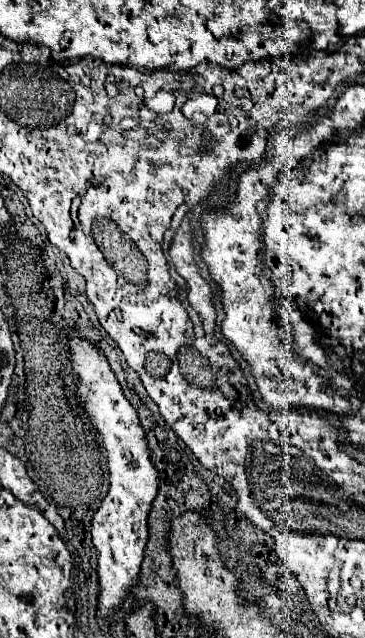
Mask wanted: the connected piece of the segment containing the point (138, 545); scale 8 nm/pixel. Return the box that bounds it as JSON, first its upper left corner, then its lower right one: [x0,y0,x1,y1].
[67,332,159,620]

